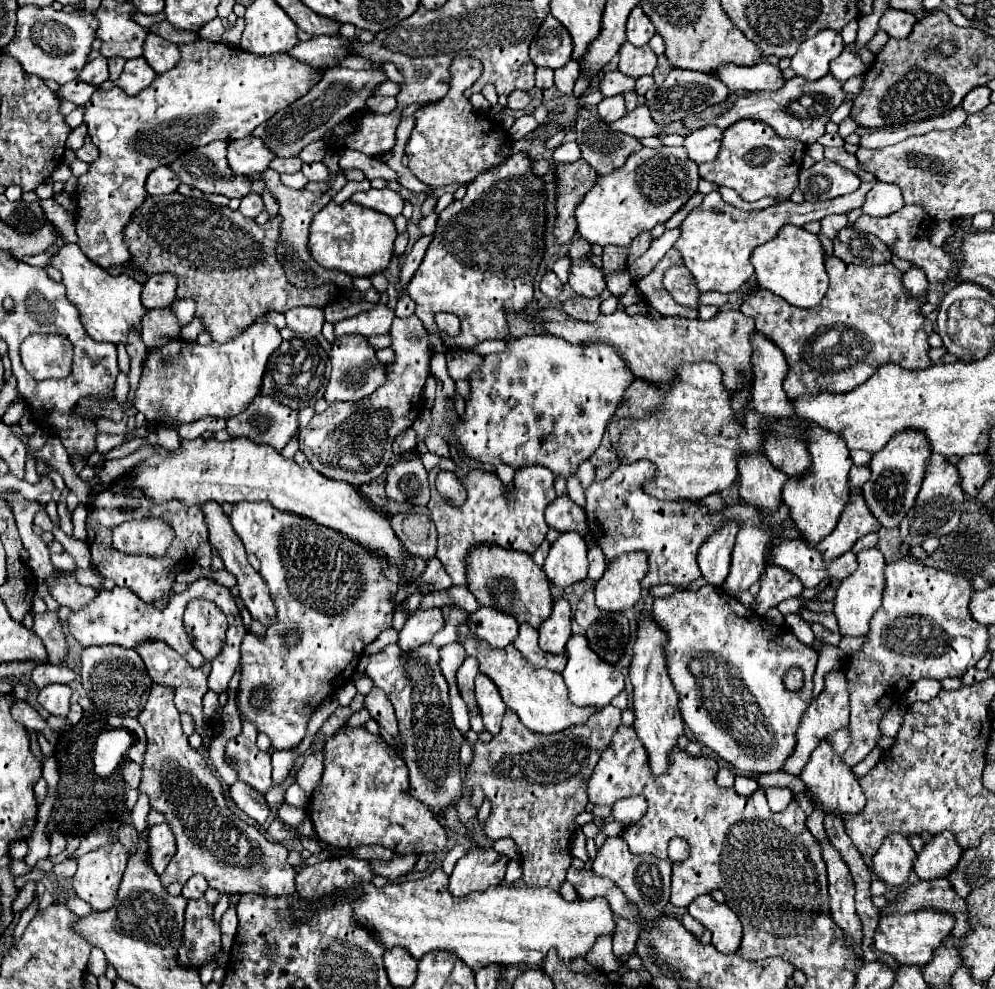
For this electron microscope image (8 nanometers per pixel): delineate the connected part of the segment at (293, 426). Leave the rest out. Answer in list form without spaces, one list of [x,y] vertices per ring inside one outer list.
[[[258,394],[242,414],[228,418],[226,424],[230,436],[248,436],[258,444],[270,444],[282,452],[282,448],[298,436],[298,410]]]

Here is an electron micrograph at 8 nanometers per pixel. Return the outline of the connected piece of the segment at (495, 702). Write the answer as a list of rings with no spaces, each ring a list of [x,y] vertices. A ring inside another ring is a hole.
[[[484,674],[476,676],[476,702],[478,702],[486,730],[492,736],[496,736],[500,732],[500,724],[502,724],[506,706],[494,688],[494,682]]]

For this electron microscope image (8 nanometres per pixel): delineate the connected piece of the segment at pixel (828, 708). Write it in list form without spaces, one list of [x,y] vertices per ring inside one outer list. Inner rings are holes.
[[[828,672],[824,692],[810,702],[808,710],[804,712],[804,716],[800,720],[800,726],[798,726],[798,732],[796,732],[796,748],[792,750],[792,756],[788,756],[788,760],[784,762],[782,771],[799,776],[804,764],[808,762],[808,756],[814,752],[816,744],[820,744],[820,740],[830,736],[832,732],[836,732],[840,728],[846,728],[848,718],[850,718],[850,700],[848,700],[846,676],[842,672]]]

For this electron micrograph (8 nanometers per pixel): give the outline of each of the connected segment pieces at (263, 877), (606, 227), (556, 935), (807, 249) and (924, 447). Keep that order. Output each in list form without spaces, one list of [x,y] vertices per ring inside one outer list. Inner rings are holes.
[[[152,686],[138,722],[148,738],[138,790],[150,798],[152,810],[164,814],[176,838],[176,854],[160,874],[162,884],[184,884],[194,874],[204,874],[210,888],[226,894],[294,894],[296,870],[286,862],[288,850],[278,842],[266,840],[254,826],[240,822],[232,814],[222,784],[206,758],[190,748],[180,726],[180,712],[174,706],[174,692],[168,686]]]
[[[684,146],[642,148],[624,162],[624,168],[616,168],[612,176],[596,178],[596,184],[576,208],[578,232],[590,244],[628,246],[640,232],[650,232],[656,224],[670,220],[696,194],[698,180],[698,164],[688,160]]]
[[[438,868],[426,878],[400,884],[388,882],[384,888],[362,882],[360,896],[350,898],[352,888],[346,888],[324,896],[322,904],[332,906],[336,900],[350,900],[356,924],[372,932],[384,948],[402,946],[416,960],[432,950],[448,950],[458,954],[472,970],[488,964],[540,966],[552,948],[558,950],[562,962],[570,962],[576,956],[586,956],[600,934],[614,932],[612,910],[604,898],[566,902],[550,888],[496,886],[456,900],[448,892],[448,879]]]
[[[784,226],[780,234],[758,246],[752,252],[752,264],[756,280],[762,288],[770,290],[772,294],[784,298],[788,304],[796,308],[812,308],[820,304],[828,290],[828,274],[824,268],[824,248],[816,234],[806,232],[798,226]]]
[[[916,430],[898,432],[896,436],[892,436],[892,440],[886,444],[884,450],[880,450],[872,456],[872,460],[870,460],[872,476],[862,486],[862,496],[868,502],[868,508],[872,510],[874,518],[884,528],[898,528],[902,518],[914,506],[920,484],[924,480],[924,464],[926,464],[928,456],[930,456],[928,438]]]

